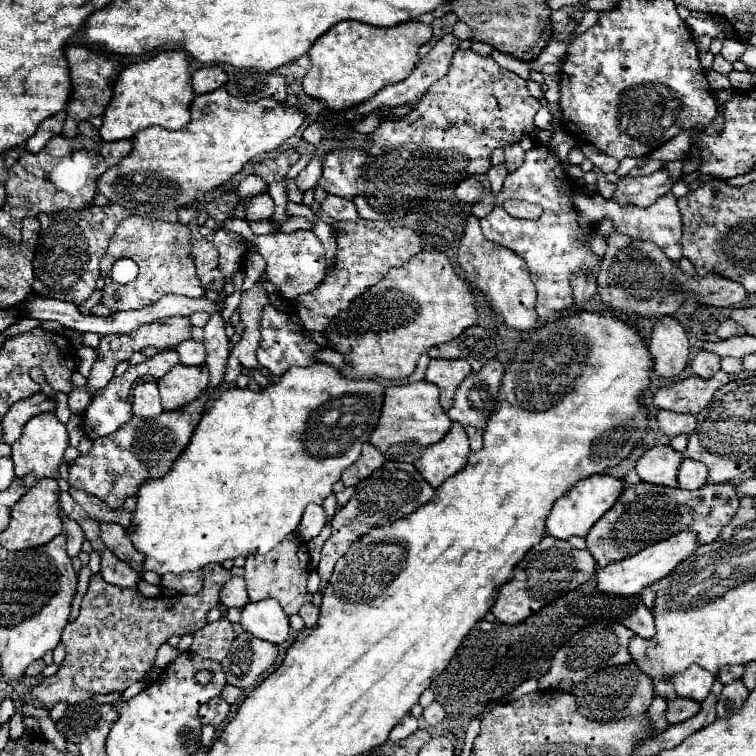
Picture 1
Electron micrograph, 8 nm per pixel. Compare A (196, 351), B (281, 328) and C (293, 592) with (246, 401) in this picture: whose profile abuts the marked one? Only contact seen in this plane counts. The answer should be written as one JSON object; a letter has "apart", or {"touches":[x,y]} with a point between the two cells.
{"A":"apart","B":{"touches":[300,366]},"C":{"touches":[272,548]}}

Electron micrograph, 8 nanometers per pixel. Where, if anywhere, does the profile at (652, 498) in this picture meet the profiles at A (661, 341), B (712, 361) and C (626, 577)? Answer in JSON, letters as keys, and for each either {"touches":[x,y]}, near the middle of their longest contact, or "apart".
{"A":"apart","B":"apart","C":{"touches":[652,544]}}

